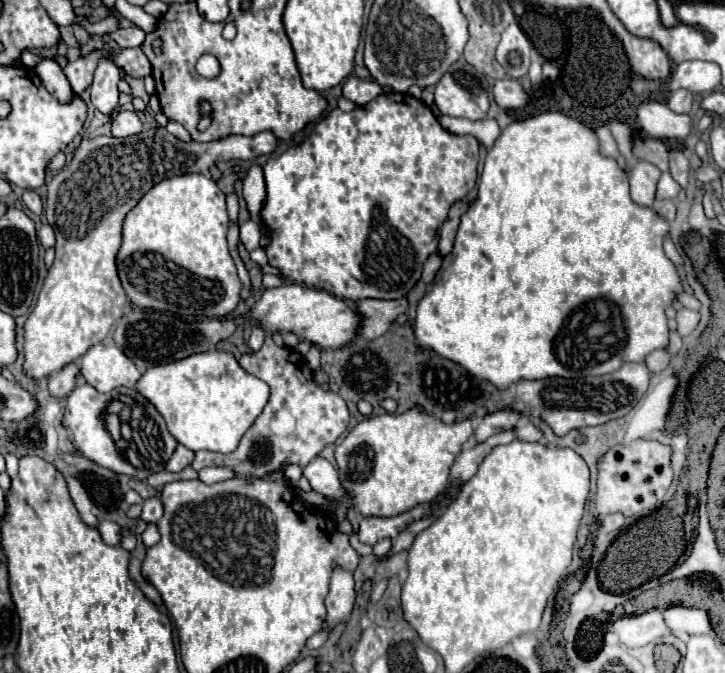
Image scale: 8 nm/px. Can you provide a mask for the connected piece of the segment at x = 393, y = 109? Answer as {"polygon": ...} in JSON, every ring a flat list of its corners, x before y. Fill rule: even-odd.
{"polygon":[[386,92,386,94,376,96,372,102,364,104,364,106,356,106,352,112,342,112,336,108,316,124,314,132,302,144,292,146,290,150,286,150,284,154,280,154,276,158,268,158,262,166,264,178,266,178,266,200,260,210,260,224,262,224,262,232,270,238,268,246,264,248,268,262,270,262,270,266,274,266,280,272,280,276,286,282,320,288,338,298,352,300,352,286,362,286,362,282,368,282,368,286,364,286,364,298,380,298,380,300,404,298,414,288,414,284,420,280,424,260,432,252,438,250,438,228,446,220,450,206,456,200,462,200,474,188,476,166,478,166,478,140,474,136,458,136,458,134,446,132,440,126,440,122,436,120,436,116,432,114,432,110,422,100,416,100,410,94],[336,256,344,268,338,266],[348,258,354,258,354,266,350,266]]}

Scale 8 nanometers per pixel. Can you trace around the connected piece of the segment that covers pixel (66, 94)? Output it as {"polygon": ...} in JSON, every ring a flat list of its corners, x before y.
{"polygon":[[42,58,36,66,34,66,34,72,40,76,42,84,46,86,46,90,60,98,62,102,66,102,68,98,72,98,72,88,68,86,68,80,62,72,62,68,58,66,58,62,54,58]]}

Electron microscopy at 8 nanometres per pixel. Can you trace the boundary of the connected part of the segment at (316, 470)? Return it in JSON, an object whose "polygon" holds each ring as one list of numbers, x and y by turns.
{"polygon":[[316,456,304,468,304,476,308,478,314,492,320,492,324,496,332,496,338,500,346,500,346,492,342,490,340,480,338,480,338,470,322,456]]}

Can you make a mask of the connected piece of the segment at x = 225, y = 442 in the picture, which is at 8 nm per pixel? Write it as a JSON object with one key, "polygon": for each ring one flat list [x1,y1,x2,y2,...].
{"polygon":[[230,352,194,354,192,358,184,358,168,366,156,366,142,374,136,388,162,414,162,418,166,420,168,432,176,438,176,442,190,448,192,452,208,450,208,452,230,454,232,450,236,450,240,438,244,436,248,426,252,426,252,422,268,402,268,384,244,372]]}

